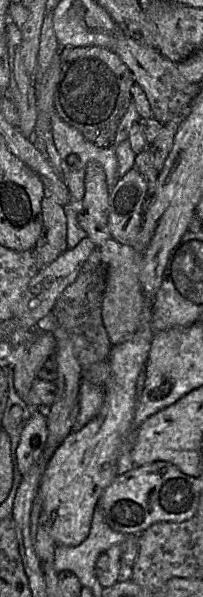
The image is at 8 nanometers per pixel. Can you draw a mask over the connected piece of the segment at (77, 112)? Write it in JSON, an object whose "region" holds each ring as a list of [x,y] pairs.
{"region":[[[61,47],[58,51],[60,77],[54,96],[54,110],[58,117],[77,129],[84,138],[97,147],[109,148],[114,145],[117,128],[130,102],[130,90],[135,84],[132,72],[112,50],[100,47]]]}

